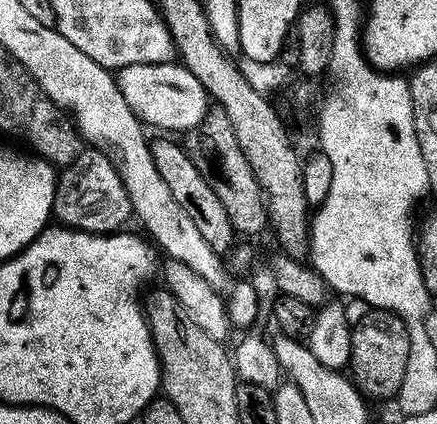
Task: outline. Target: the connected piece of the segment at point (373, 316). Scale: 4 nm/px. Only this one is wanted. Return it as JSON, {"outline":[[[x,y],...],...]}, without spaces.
{"outline":[[[372,308],[371,314],[351,330],[351,364],[349,377],[364,398],[376,397],[383,401],[386,397],[395,399],[405,374],[408,362],[409,337],[404,323],[396,313],[388,309]]]}

